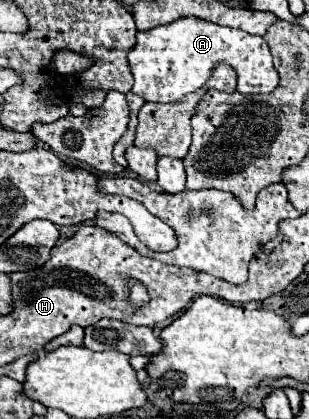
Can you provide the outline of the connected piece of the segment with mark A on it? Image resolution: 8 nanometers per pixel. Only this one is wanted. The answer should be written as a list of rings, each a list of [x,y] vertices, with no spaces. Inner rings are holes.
[[[185,18],[137,32],[137,44],[129,51],[129,57],[135,80],[132,92],[141,96],[145,102],[181,100],[183,96],[205,86],[219,62],[231,66],[237,72],[239,82],[236,90],[241,94],[269,94],[279,82],[279,74],[271,62],[271,52],[261,36],[217,24],[205,24],[203,20]]]

